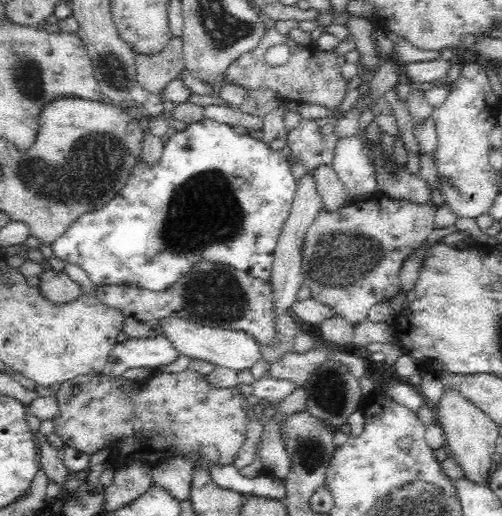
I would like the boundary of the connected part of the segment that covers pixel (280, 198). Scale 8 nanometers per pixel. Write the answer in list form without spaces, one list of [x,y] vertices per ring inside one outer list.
[[[204,118],[196,123],[191,123],[185,130],[177,131],[164,143],[161,159],[153,165],[141,160],[132,169],[127,182],[109,204],[105,204],[99,210],[85,212],[71,223],[71,226],[49,244],[51,253],[64,263],[81,267],[97,287],[111,285],[135,285],[139,289],[151,290],[151,292],[163,292],[181,277],[188,275],[197,264],[207,261],[227,267],[233,267],[247,275],[268,283],[271,280],[274,250],[276,249],[280,232],[285,221],[290,215],[292,202],[297,188],[297,180],[291,173],[289,158],[283,156],[281,149],[271,149],[257,134],[235,133],[228,124]]]

